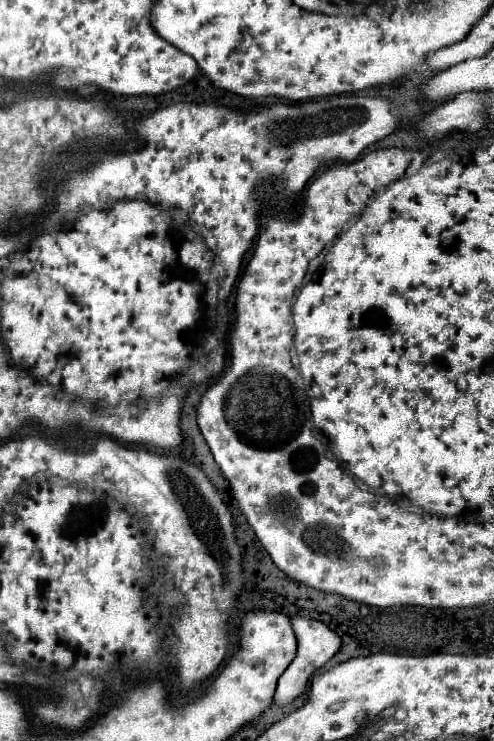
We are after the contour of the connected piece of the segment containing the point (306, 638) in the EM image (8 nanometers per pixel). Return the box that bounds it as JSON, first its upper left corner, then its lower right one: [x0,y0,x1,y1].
[274,616,340,706]

